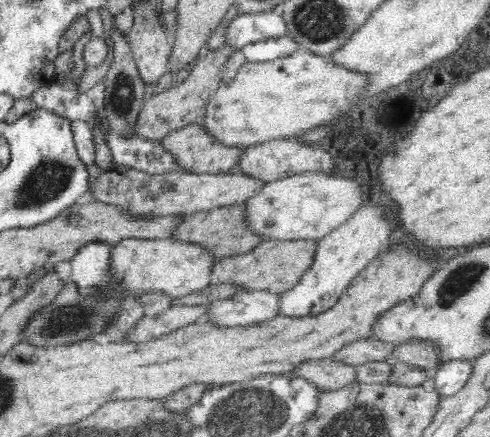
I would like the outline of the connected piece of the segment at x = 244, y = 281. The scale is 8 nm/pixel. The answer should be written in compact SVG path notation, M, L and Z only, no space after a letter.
M268 239L262 242L252 252L222 257L214 266L214 277L216 282L231 283L242 286L244 290L268 289L283 293L296 284L300 284L302 276L312 268L316 250L318 250L316 239Z

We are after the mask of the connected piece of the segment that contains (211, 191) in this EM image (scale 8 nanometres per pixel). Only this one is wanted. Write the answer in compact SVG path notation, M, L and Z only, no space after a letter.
M112 162L110 168L99 167L95 176L91 176L92 196L107 203L118 203L132 207L132 211L192 215L200 211L210 211L220 207L248 203L254 196L266 188L268 181L264 177L252 175L242 170L220 173L186 172L153 175L134 167Z

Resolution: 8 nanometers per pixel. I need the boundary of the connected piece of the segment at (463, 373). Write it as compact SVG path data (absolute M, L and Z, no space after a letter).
M444 360L436 370L431 372L429 385L444 397L458 392L468 382L472 366L465 360Z

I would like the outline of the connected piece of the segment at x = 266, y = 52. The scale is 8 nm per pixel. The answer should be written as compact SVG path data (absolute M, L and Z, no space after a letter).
M288 35L280 38L280 40L258 42L258 44L250 44L250 46L241 48L246 62L254 64L266 63L278 58L286 58L292 56L294 52L298 52L298 50L300 50L298 41Z

